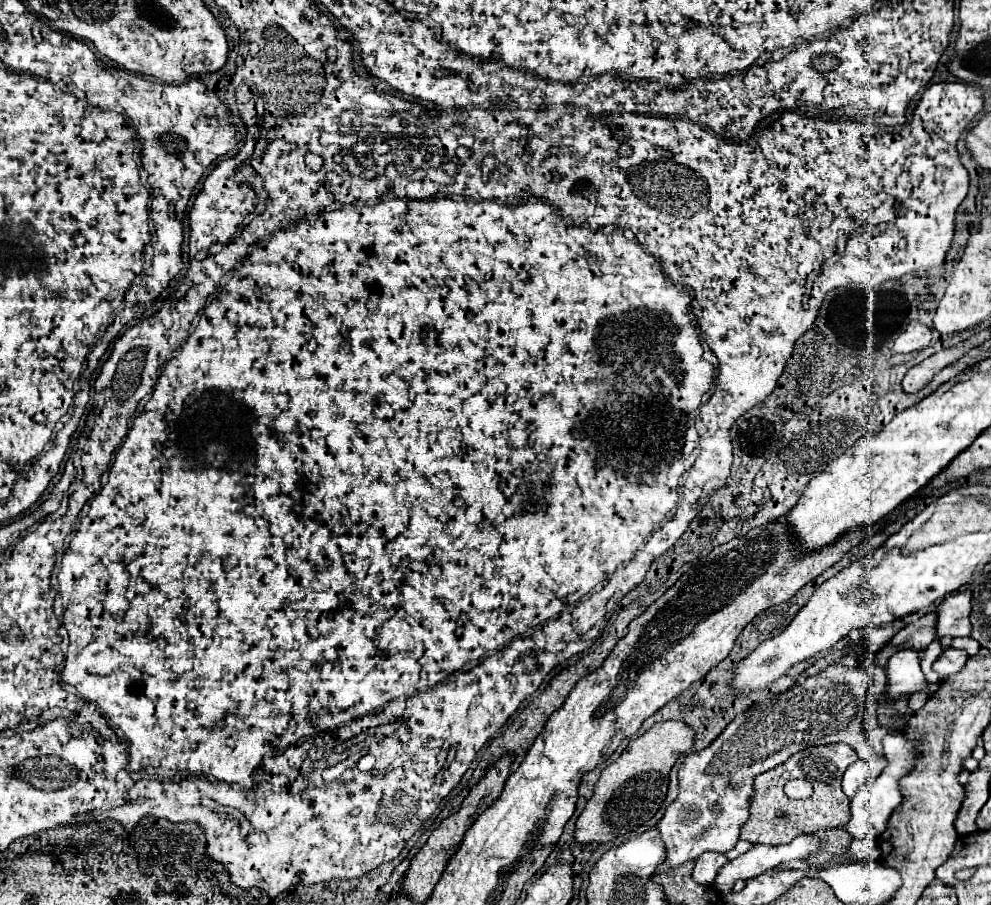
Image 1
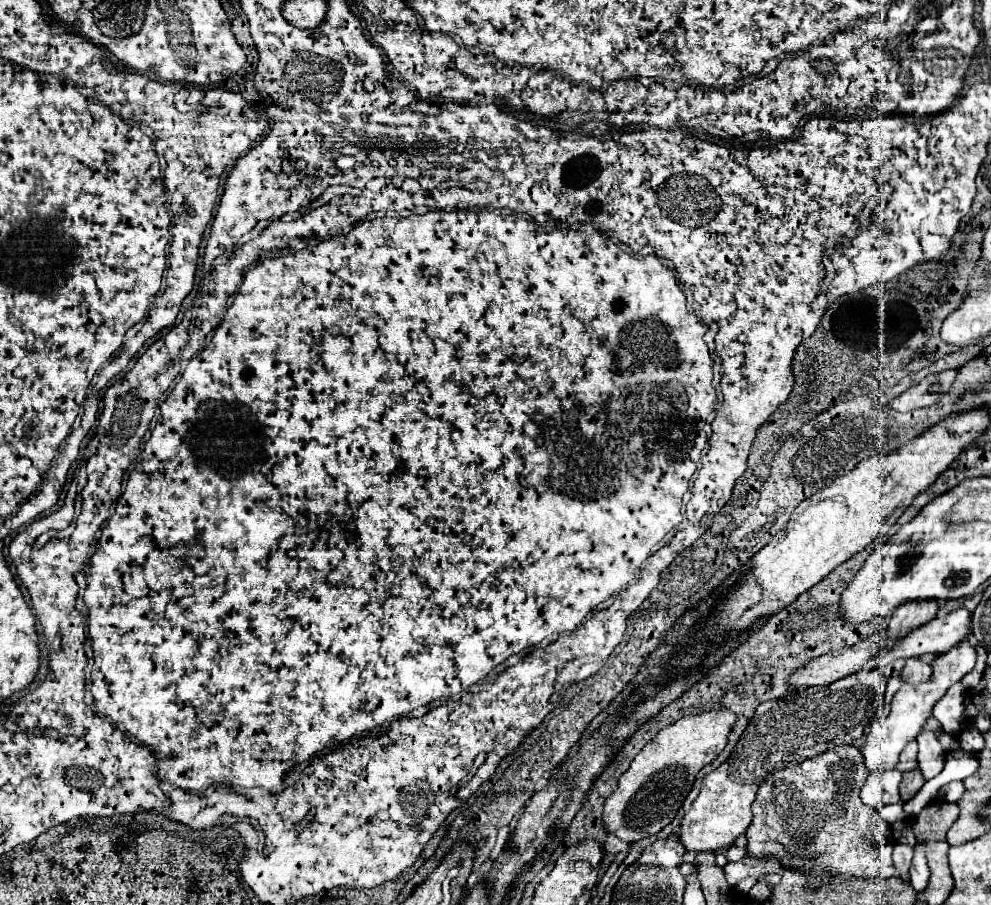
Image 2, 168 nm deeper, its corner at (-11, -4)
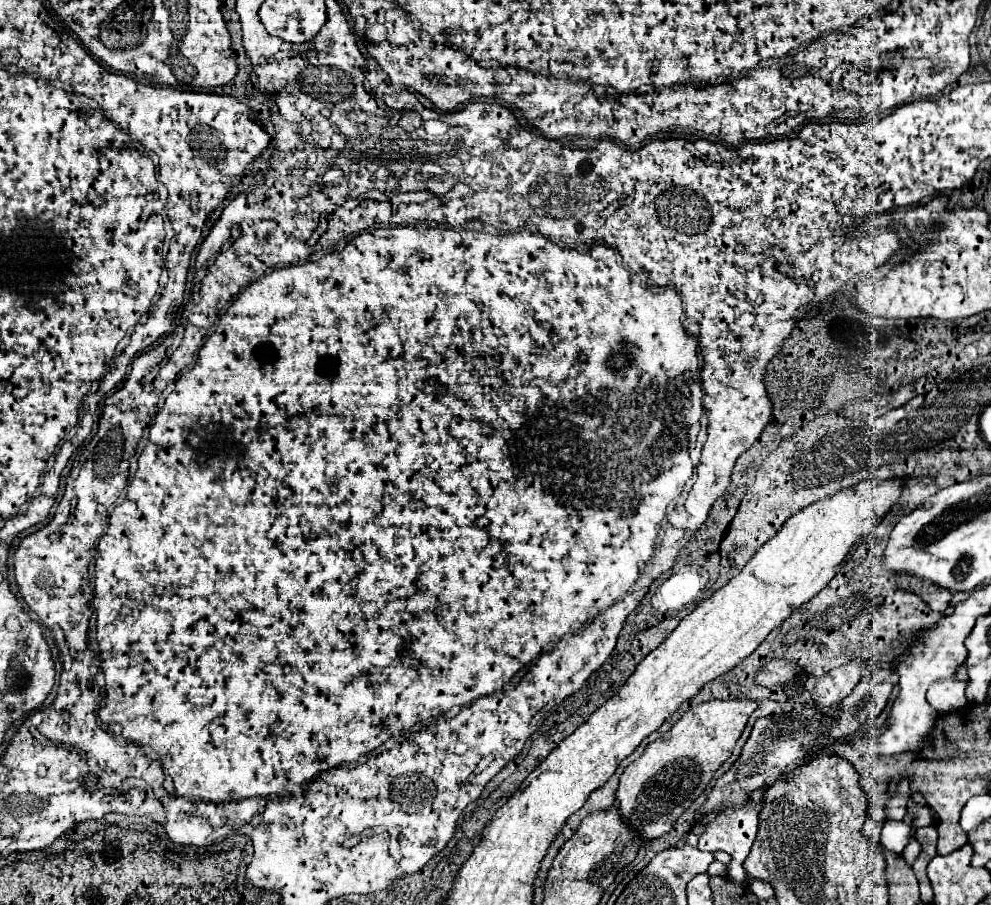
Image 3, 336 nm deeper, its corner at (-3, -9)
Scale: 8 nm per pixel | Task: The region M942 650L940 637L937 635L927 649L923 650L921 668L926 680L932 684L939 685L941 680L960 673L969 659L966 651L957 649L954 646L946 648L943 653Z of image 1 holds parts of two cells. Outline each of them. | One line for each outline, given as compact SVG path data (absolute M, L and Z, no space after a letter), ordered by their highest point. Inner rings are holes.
M937 635L933 639L932 643L928 645L927 649L923 650L921 668L926 680L932 684L941 684L939 675L933 671L933 664L936 659L941 657L942 650L942 646L940 646L940 637Z
M950 646L944 650L941 657L934 661L933 671L939 675L941 680L945 680L960 673L968 659L969 655L966 651Z

